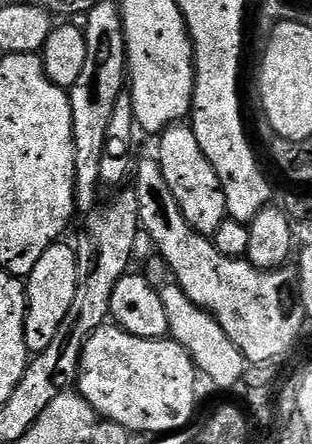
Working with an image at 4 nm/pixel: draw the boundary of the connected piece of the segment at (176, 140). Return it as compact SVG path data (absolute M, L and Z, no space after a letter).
M189 124L169 125L157 141L156 156L160 163L160 171L164 171L168 191L172 191L172 199L180 203L180 211L184 219L188 219L190 226L198 233L213 238L220 223L228 219L224 187L220 183L220 175L216 175L216 167L212 167L212 163L208 163L208 155L200 151L200 143Z

